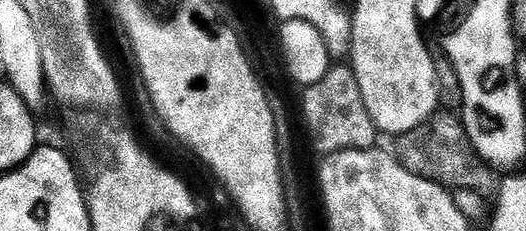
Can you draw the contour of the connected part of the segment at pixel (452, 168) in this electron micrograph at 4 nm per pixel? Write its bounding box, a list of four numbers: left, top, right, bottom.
[391,111,492,191]

